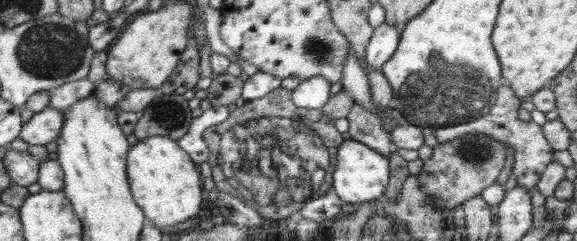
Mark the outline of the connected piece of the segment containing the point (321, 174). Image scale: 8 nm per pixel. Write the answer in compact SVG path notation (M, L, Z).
M279 87L262 98L245 102L241 108L231 108L230 116L203 131L209 149L209 162L215 189L243 200L253 206L265 219L293 218L301 209L329 190L333 190L333 171L337 166L337 153L344 141L337 131L337 118L325 117L320 109L302 110L292 102L293 90Z

